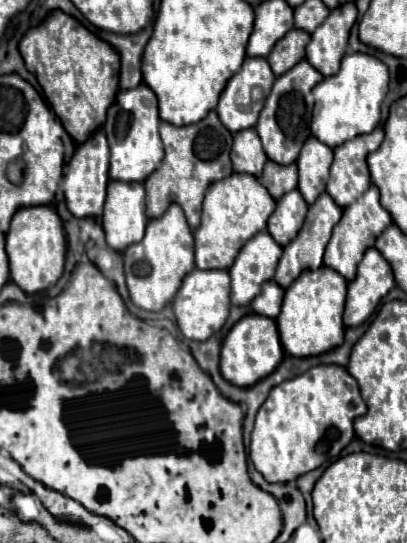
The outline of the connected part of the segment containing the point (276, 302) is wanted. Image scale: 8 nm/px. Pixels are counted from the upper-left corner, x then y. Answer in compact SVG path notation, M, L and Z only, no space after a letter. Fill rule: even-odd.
M270 280L270 282L266 282L266 286L262 286L262 292L258 294L258 298L254 298L254 302L250 306L256 314L276 318L280 312L280 306L282 306L282 296L284 296L284 288L280 284L276 284L274 280Z

